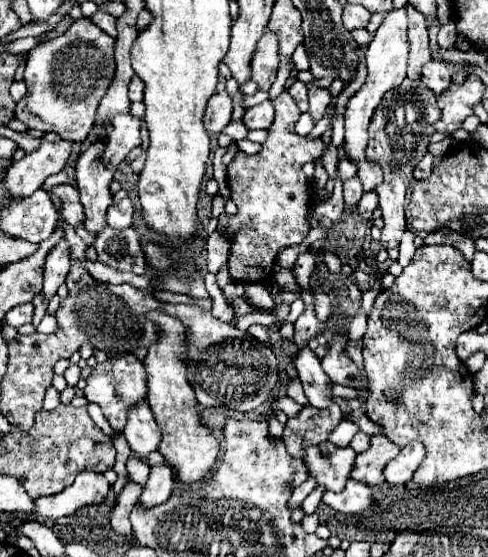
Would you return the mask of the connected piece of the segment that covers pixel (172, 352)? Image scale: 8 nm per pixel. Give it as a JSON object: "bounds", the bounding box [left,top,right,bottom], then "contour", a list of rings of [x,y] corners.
{"bounds":[143,311,219,485],"contour":[[[153,311],[149,313],[149,321],[157,323],[161,327],[159,339],[149,347],[149,353],[143,361],[147,371],[147,401],[153,411],[153,417],[161,429],[161,443],[159,451],[163,453],[165,461],[173,465],[177,471],[177,479],[185,485],[191,485],[193,481],[203,481],[207,473],[211,473],[219,443],[211,435],[211,431],[201,423],[199,413],[195,409],[195,395],[187,381],[187,363],[183,361],[185,355],[185,329],[177,319],[171,315],[165,315],[165,311]]]}

